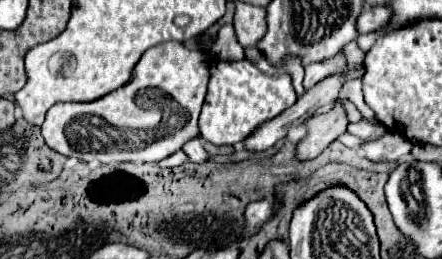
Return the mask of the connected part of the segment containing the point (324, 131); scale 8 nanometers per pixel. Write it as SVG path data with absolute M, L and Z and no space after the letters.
M339 103L325 115L313 115L311 119L305 121L307 135L297 143L295 155L301 161L315 159L333 139L337 139L347 129L347 123L349 121Z

